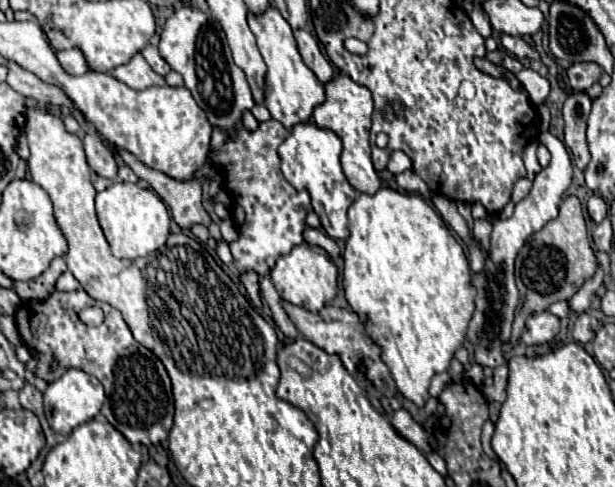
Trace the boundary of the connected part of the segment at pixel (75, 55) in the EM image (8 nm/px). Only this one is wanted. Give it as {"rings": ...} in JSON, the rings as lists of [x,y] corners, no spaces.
{"rings":[[[71,48],[71,50],[59,50],[57,52],[57,60],[61,62],[61,66],[75,76],[81,76],[89,70],[89,64],[83,56],[83,52],[79,48]]]}

